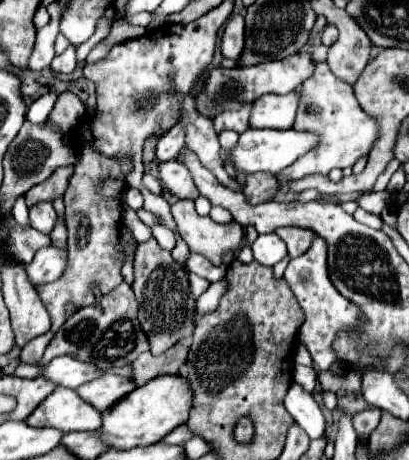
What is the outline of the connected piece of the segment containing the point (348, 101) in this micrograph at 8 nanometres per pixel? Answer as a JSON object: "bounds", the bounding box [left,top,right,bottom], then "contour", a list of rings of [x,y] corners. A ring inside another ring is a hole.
{"bounds":[278,63,378,183],"contour":[[[316,63],[314,77],[302,85],[304,101],[300,103],[300,113],[296,115],[296,129],[310,129],[320,135],[320,145],[308,151],[304,157],[294,161],[286,171],[278,175],[280,183],[288,179],[300,179],[310,173],[328,175],[334,167],[352,167],[360,157],[366,157],[372,151],[374,141],[378,139],[378,121],[372,115],[366,115],[360,103],[354,97],[352,85],[340,81],[326,63]]]}

